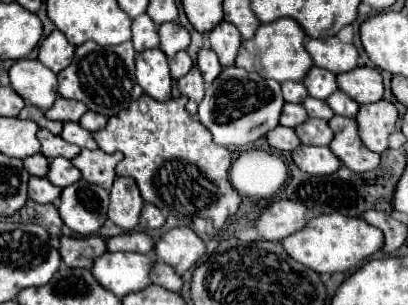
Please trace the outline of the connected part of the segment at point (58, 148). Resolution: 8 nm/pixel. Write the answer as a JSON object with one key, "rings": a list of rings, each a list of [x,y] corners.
{"rings":[[[40,128],[38,130],[38,140],[40,140],[40,144],[42,144],[42,154],[46,156],[46,158],[56,158],[56,156],[64,156],[64,158],[76,158],[76,154],[80,154],[80,148],[78,146],[74,146],[74,144],[68,144],[68,142],[64,142],[60,136],[56,136],[56,134],[52,134],[50,130],[44,130],[44,128]]]}

